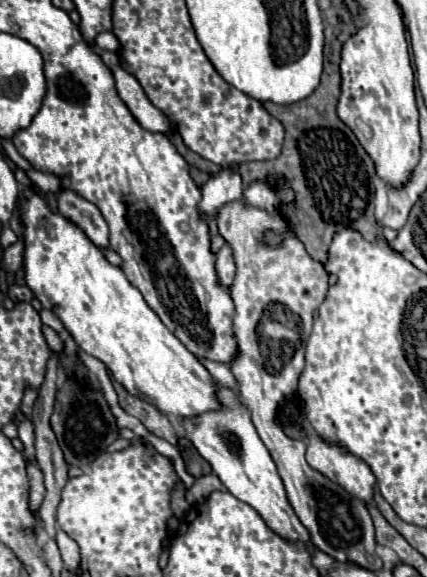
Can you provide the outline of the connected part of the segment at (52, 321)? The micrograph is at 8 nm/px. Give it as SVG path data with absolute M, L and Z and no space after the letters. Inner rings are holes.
M42 309L39 314L44 325L53 328L58 334L61 334L64 330L64 326L59 318L53 314L53 312L47 309Z

